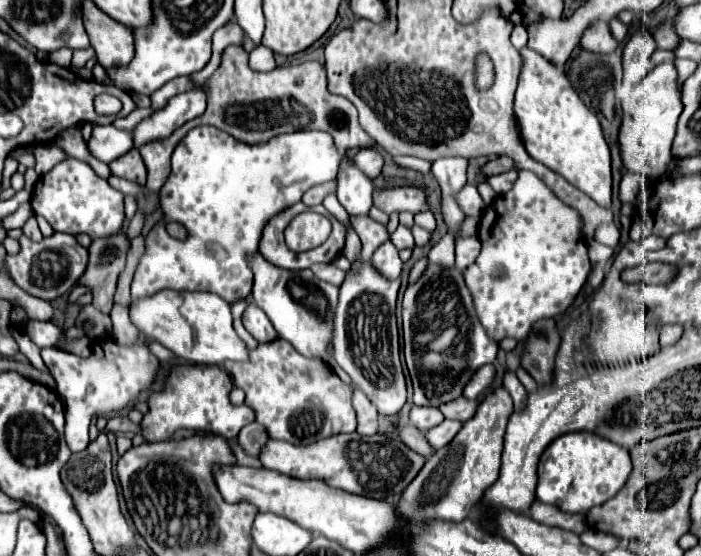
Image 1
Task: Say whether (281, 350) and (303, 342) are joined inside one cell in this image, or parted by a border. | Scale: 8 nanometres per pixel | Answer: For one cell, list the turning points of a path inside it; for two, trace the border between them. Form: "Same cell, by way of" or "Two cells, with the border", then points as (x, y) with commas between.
Two cells, with the border (278, 338), (281, 338), (282, 340), (286, 340), (286, 342), (289, 342), (302, 356), (324, 361), (326, 364), (332, 366)

